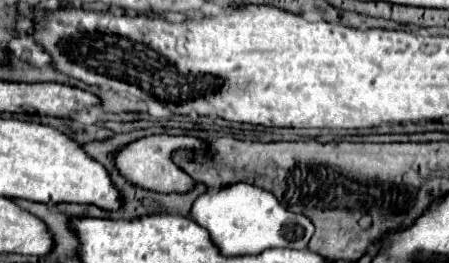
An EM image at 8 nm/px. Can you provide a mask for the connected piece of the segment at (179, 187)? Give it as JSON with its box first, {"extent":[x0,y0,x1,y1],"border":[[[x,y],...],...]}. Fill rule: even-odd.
{"extent":[111,135,205,193],"border":[[[149,135],[143,139],[137,139],[133,143],[123,145],[121,149],[115,149],[111,153],[113,163],[117,167],[117,171],[131,181],[133,185],[141,187],[141,189],[149,189],[149,191],[159,191],[159,193],[185,193],[193,187],[193,181],[189,175],[185,175],[173,161],[171,161],[171,151],[177,149],[201,149],[205,147],[205,141],[195,139],[195,137],[187,137],[187,135]]]}

